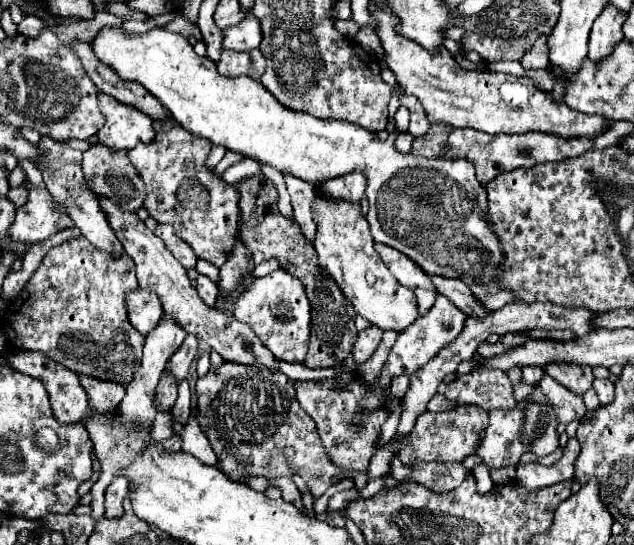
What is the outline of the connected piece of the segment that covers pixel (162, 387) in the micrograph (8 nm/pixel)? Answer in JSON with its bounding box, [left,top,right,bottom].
[157,370,177,412]

